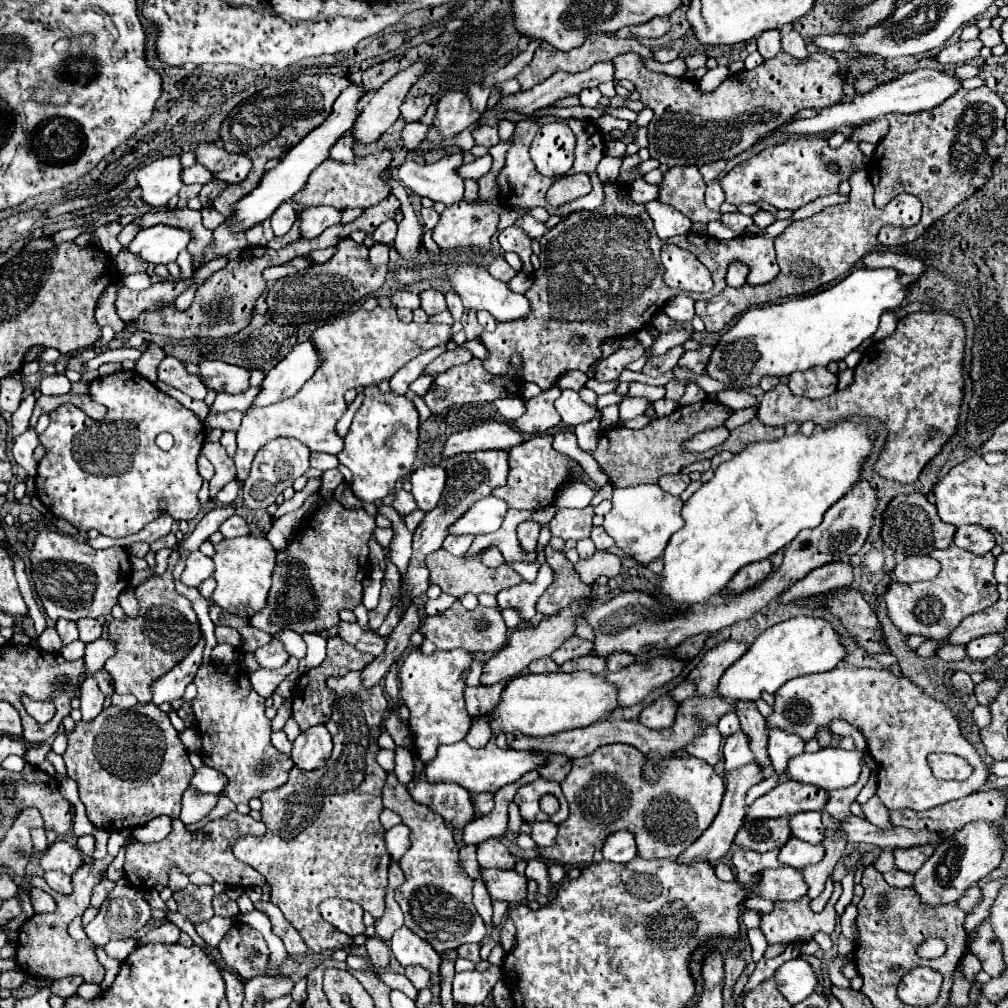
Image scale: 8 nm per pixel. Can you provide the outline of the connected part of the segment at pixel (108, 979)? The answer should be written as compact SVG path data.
M100 947L96 949L96 957L98 957L98 961L104 965L104 969L106 969L106 977L104 977L104 981L100 983L100 989L102 989L102 993L104 993L104 989L108 989L112 983L114 983L114 979L116 979L116 975L118 975L121 963L116 959L108 957Z

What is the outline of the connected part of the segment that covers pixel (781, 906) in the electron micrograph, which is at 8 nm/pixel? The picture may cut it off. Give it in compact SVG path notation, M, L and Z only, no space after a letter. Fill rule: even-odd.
M836 881L834 883L834 893L832 893L832 897L828 899L828 903L826 903L826 907L824 907L824 911L822 913L814 913L812 909L810 909L810 899L808 899L808 895L804 895L804 897L800 897L800 901L776 901L774 903L774 911L772 913L768 913L768 915L764 915L762 917L762 925L760 925L760 929L762 929L762 933L766 935L766 941L768 941L768 945L774 945L774 943L786 943L786 945L792 945L792 943L796 943L796 941L810 941L818 931L822 931L822 933L832 933L834 931L834 927L836 927L836 911L834 911L834 903L838 901L838 897L840 897L840 893L842 893L842 885L840 885L840 881Z

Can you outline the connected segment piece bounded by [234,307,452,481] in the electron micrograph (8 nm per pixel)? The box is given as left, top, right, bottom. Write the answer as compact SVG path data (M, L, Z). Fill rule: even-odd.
M376 307L372 311L358 309L348 317L340 317L318 327L312 333L312 345L320 349L322 365L316 369L314 377L304 383L304 387L290 399L260 407L248 409L244 413L242 425L236 433L238 451L234 457L238 479L246 481L250 475L250 465L262 445L266 441L274 441L278 437L294 437L302 441L308 449L316 449L322 453L338 455L344 449L344 439L336 433L336 423L346 413L348 405L344 401L346 389L370 387L380 381L390 381L392 375L402 369L410 359L420 355L422 351L434 349L442 343L448 343L452 333L450 325L444 323L402 323L396 315L396 309ZM412 351L412 353L402 353Z

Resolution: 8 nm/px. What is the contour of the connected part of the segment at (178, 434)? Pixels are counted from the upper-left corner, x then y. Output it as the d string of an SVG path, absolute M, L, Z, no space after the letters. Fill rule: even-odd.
M116 371L108 377L92 381L90 397L92 401L106 405L108 413L102 421L90 419L84 411L70 403L50 413L50 425L40 435L40 443L46 447L46 455L38 463L38 473L34 479L36 497L54 517L72 523L80 531L98 529L108 537L128 537L142 531L148 523L162 515L162 501L166 503L166 513L176 521L192 521L200 511L198 491L202 477L198 475L196 459L206 441L204 423L136 371ZM162 431L168 431L174 437L174 447L170 451L162 451L154 443L156 435Z

